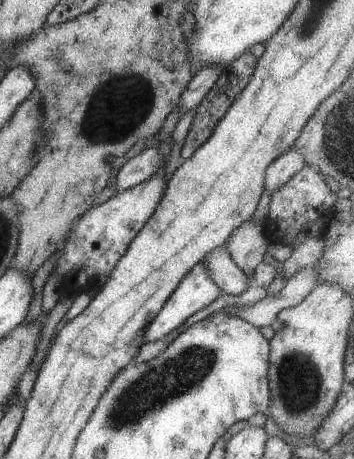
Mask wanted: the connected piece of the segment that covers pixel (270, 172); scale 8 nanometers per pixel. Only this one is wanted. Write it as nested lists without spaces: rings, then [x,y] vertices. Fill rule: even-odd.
[[[292,146],[270,163],[265,173],[264,187],[272,195],[275,189],[284,185],[298,170],[306,165],[304,156]]]

